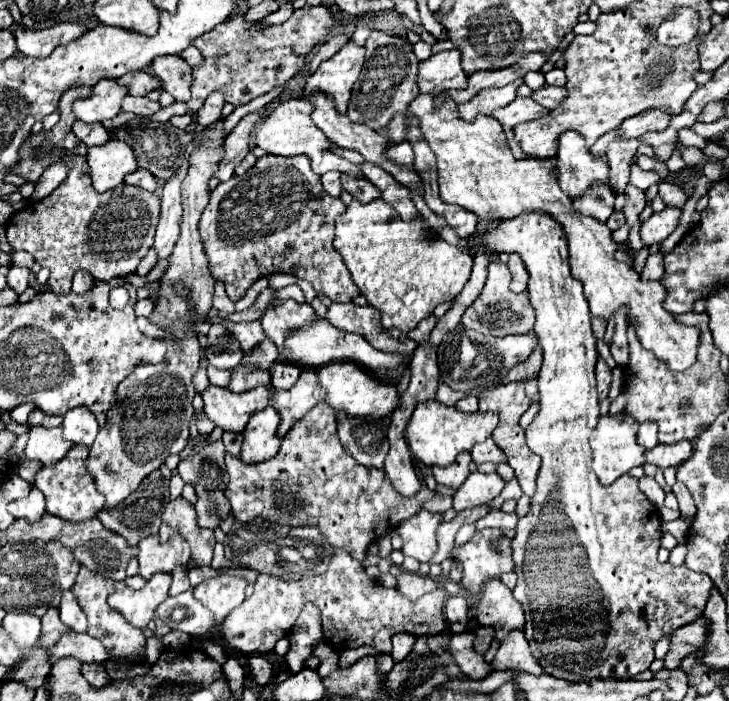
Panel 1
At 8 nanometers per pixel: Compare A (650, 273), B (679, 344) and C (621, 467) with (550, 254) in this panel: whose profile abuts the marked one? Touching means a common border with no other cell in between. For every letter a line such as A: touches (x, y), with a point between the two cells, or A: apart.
A: apart
B: touches (567, 249)
C: touches (592, 459)

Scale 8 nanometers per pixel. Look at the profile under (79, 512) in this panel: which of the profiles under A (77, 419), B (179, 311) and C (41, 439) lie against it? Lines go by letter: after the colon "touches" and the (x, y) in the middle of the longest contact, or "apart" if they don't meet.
A: touches (81, 446)
B: touches (94, 479)
C: touches (60, 459)

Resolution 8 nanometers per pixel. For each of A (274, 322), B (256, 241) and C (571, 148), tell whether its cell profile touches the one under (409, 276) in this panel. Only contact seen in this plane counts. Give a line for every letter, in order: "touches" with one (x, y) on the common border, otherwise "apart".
A: apart
B: touches (341, 255)
C: apart

